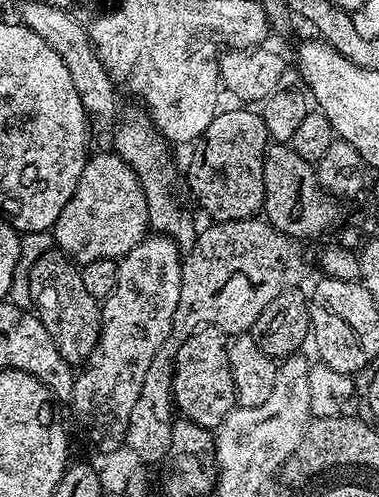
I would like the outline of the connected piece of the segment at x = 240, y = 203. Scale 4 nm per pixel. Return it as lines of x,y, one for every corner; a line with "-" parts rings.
251,107
224,108
215,115
209,128
192,146
193,155
187,169
187,181
192,193
214,222
250,219
263,208
264,157
271,138
262,114

